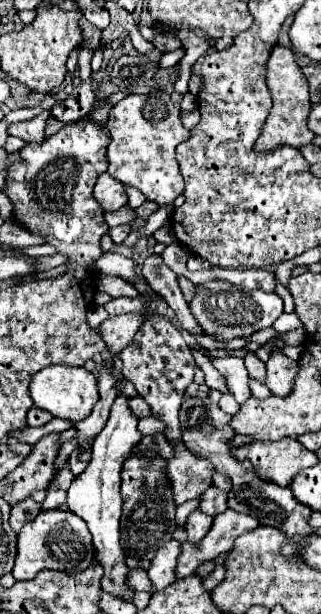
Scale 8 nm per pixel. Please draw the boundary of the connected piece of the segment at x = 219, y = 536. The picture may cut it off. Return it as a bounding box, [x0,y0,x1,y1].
[178,509,256,577]

